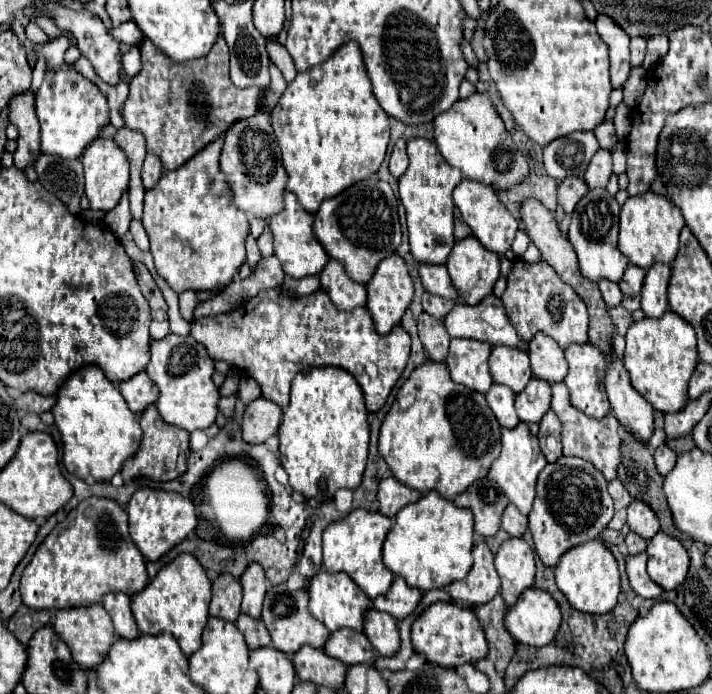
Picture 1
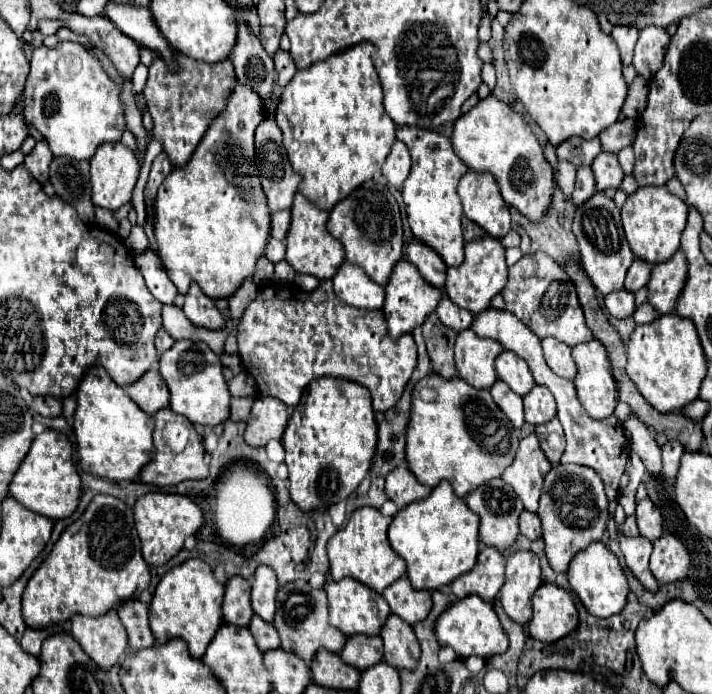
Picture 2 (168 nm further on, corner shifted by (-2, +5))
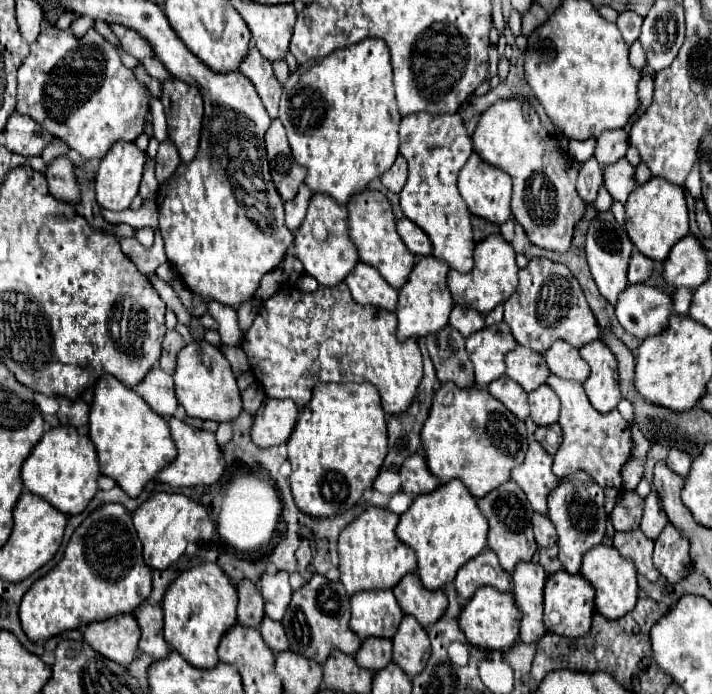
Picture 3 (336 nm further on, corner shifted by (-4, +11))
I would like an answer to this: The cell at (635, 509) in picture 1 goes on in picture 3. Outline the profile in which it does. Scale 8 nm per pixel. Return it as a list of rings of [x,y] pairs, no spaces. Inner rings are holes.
[[[652,491],[648,497],[646,497],[646,505],[644,505],[644,515],[642,515],[642,523],[640,523],[640,529],[642,533],[648,537],[648,539],[656,539],[662,529],[666,527],[668,519],[666,519],[666,513],[662,509],[662,501],[660,501],[660,495],[656,491]]]

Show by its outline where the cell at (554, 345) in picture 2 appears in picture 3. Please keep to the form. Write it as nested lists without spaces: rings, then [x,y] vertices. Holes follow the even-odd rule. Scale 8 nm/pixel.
[[[556,341],[546,353],[546,363],[552,371],[552,375],[560,379],[572,379],[584,383],[590,375],[590,367],[582,361],[578,349],[572,349],[572,345],[564,341]]]

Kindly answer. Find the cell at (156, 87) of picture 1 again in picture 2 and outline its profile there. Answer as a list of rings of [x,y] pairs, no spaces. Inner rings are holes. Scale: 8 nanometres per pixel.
[[[176,51],[174,63],[178,69],[170,69],[160,55],[154,55],[150,65],[150,75],[142,97],[146,101],[146,109],[152,115],[154,123],[154,139],[162,143],[164,153],[170,157],[174,167],[184,167],[192,157],[196,145],[204,137],[208,125],[226,109],[228,97],[238,83],[234,75],[234,67],[230,59],[222,59],[214,65],[194,61]]]

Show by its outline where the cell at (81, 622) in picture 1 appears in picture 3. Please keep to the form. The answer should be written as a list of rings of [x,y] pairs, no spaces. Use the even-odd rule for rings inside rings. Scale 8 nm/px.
[[[122,613],[106,621],[86,625],[84,641],[100,655],[116,661],[122,667],[128,667],[138,653],[140,625],[132,613]]]

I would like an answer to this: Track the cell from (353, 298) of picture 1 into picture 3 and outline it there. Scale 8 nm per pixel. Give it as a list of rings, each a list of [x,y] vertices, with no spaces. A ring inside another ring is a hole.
[[[358,263],[354,271],[346,277],[346,285],[352,293],[352,299],[360,305],[372,305],[386,311],[396,311],[398,289],[392,289],[376,269],[366,263]]]

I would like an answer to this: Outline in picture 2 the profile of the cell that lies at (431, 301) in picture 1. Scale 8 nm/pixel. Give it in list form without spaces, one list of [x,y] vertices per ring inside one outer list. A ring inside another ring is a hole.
[[[444,295],[444,297],[438,301],[436,315],[442,319],[442,323],[446,323],[446,327],[452,327],[452,329],[456,329],[456,331],[468,329],[468,327],[470,327],[470,319],[474,317],[470,311],[458,307],[448,295]]]

